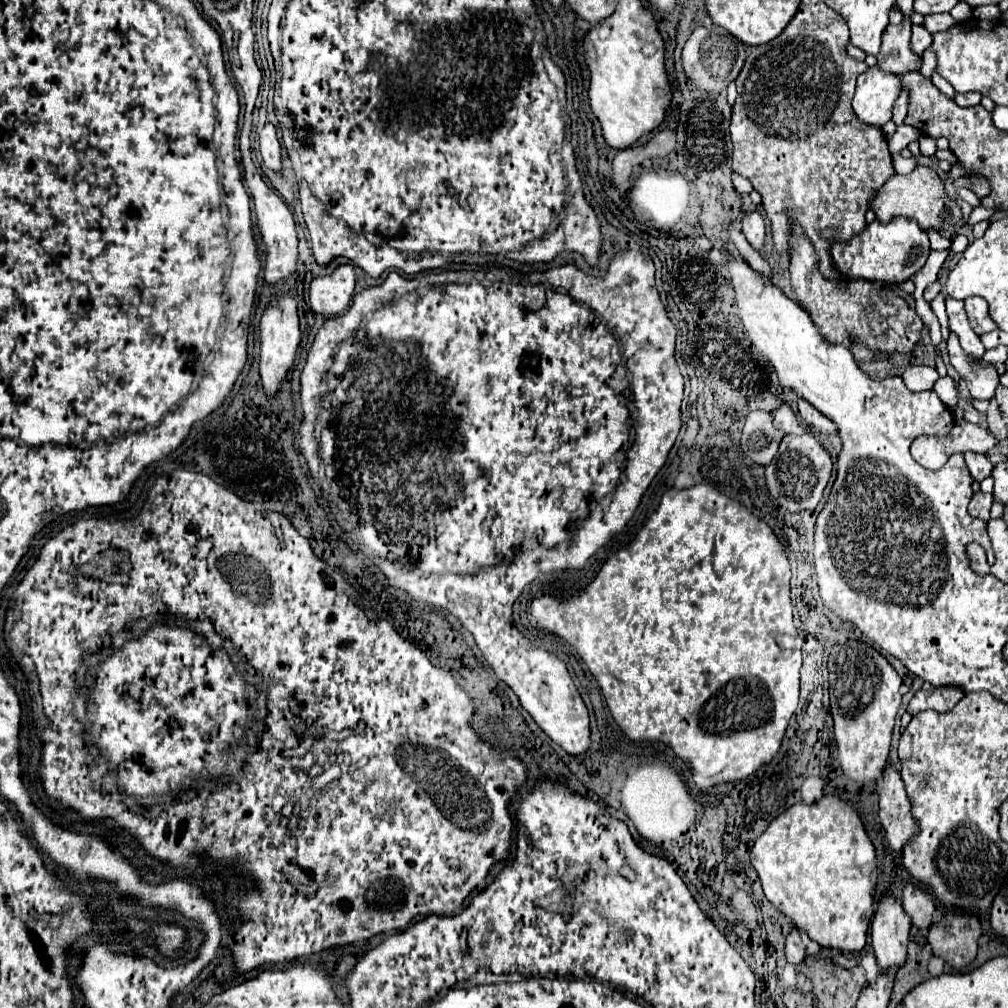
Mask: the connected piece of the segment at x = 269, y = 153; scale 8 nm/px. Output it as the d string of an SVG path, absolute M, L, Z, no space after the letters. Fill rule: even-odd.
M266 123L266 127L260 133L260 153L264 159L264 165L276 173L282 173L282 157L280 157L280 141L276 137L274 125Z

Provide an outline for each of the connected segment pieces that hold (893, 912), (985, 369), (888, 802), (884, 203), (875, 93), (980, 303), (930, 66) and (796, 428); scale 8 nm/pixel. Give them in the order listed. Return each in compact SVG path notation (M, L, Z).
M882 895L876 903L876 913L870 927L874 953L880 971L896 973L906 961L906 945L910 935L910 915L892 895Z
M948 337L946 343L948 343L950 365L966 381L970 395L974 399L992 399L994 391L998 387L996 367L994 365L980 365L980 361L976 357L970 357L966 351L962 351L958 337Z
M892 765L886 767L886 773L878 783L878 795L880 795L878 815L880 815L880 823L886 833L888 845L896 853L902 853L904 843L918 833L918 823L910 813L912 805L906 797L900 773L892 769Z
M918 165L912 173L908 175L894 175L876 195L876 199L872 201L872 209L876 211L876 217L886 223L890 221L890 217L896 217L896 215L904 215L904 217L910 217L910 219L916 219L918 225L924 229L924 231L938 231L938 233L944 233L944 231L954 231L960 221L962 221L962 211L958 207L956 201L948 199L948 193L944 189L944 181L942 177L938 175L936 169L932 167L922 167Z
M878 65L868 67L866 73L856 79L854 113L870 125L884 125L892 119L894 101L900 95L900 79L892 73L882 71Z
M970 297L964 301L964 305L966 305L968 321L970 321L976 335L984 335L988 331L998 329L998 325L992 321L992 317L988 313L988 305L982 297Z
M930 47L930 49L926 49L926 53L922 53L922 59L924 59L924 63L922 63L920 73L922 73L924 77L930 77L930 75L934 73L934 69L936 69L936 57L934 57L934 49L932 49L932 47Z
M780 405L774 413L774 427L776 429L780 429L780 431L784 431L784 433L792 433L792 435L802 435L806 429L804 429L804 425L798 421L798 417L794 415L794 411L792 411L792 407L790 405Z

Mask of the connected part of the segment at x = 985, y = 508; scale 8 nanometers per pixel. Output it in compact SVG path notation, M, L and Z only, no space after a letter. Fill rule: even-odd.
M974 493L974 497L972 497L972 501L970 501L970 507L968 507L968 511L970 511L970 515L974 515L974 517L978 517L978 519L982 519L982 521L988 521L990 519L990 505L992 505L992 493Z

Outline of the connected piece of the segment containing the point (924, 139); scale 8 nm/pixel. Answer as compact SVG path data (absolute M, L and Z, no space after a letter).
M921 134L918 139L918 143L921 154L926 157L934 155L937 151L936 140L927 135Z

